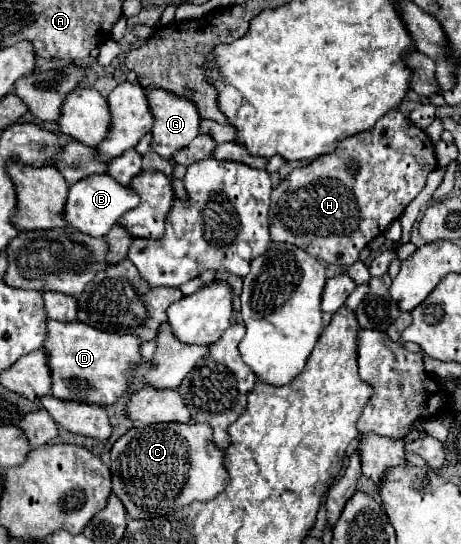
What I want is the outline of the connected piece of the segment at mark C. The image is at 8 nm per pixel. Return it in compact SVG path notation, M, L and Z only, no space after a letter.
M169 422L129 428L111 446L113 492L123 502L129 518L157 518L187 504L215 498L229 474L225 472L225 450L213 444L213 428L197 422Z

